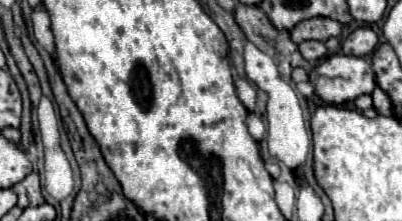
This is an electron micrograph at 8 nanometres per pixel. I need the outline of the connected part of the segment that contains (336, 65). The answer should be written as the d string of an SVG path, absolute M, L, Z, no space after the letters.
M327 56L321 66L315 66L309 74L309 82L315 92L329 104L343 104L363 94L371 94L375 78L371 78L371 64L357 56Z

